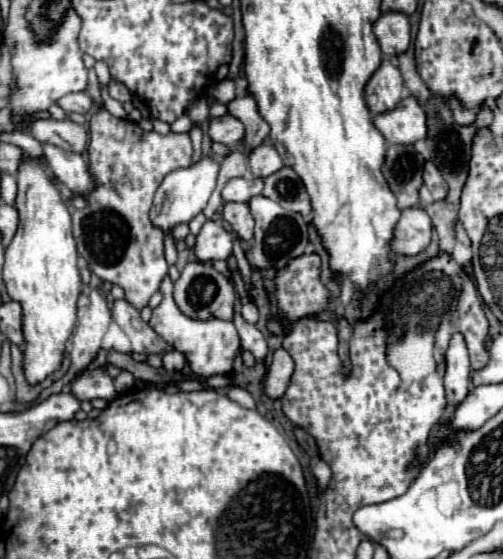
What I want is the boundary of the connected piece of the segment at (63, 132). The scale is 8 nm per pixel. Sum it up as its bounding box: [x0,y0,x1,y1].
[30,119,88,153]

